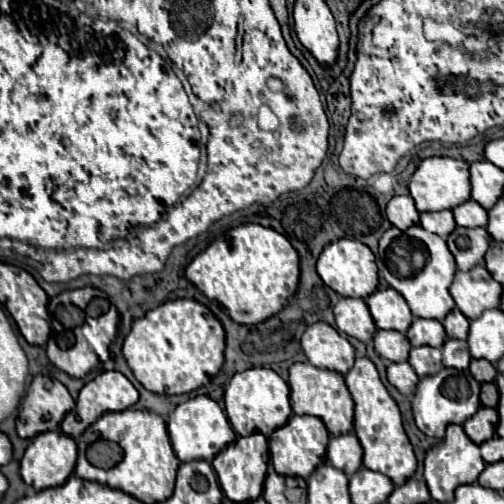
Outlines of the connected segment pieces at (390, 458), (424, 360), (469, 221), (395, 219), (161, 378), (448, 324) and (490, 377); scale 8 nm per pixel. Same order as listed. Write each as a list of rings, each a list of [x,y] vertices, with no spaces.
[[[369,358],[355,360],[355,366],[345,376],[345,384],[355,402],[355,434],[365,450],[363,464],[369,470],[381,472],[387,478],[391,478],[391,482],[395,486],[401,486],[409,476],[413,476],[413,472],[417,468],[417,460],[413,454],[413,446],[403,430],[397,402],[389,396],[387,388],[383,386],[383,382],[377,374],[375,364]]]
[[[433,346],[411,348],[409,364],[413,366],[413,370],[417,372],[419,378],[425,378],[429,374],[437,374],[443,368],[443,364],[441,364],[441,348],[433,348]]]
[[[467,200],[465,204],[459,204],[457,208],[453,208],[453,214],[457,226],[465,226],[465,228],[487,226],[487,212],[475,200]]]
[[[393,196],[387,204],[387,218],[397,228],[409,228],[419,224],[419,212],[411,196]]]
[[[171,300],[149,310],[133,322],[123,342],[123,356],[135,378],[155,394],[185,394],[197,390],[207,378],[215,376],[223,366],[225,330],[209,308],[197,300]]]
[[[453,308],[445,320],[443,320],[443,328],[447,332],[449,338],[459,338],[459,340],[465,340],[467,338],[467,332],[469,332],[469,320],[461,314],[461,310]]]
[[[471,360],[469,370],[471,370],[473,378],[477,382],[481,382],[481,384],[483,382],[493,382],[495,380],[495,374],[497,374],[497,370],[493,368],[493,364],[487,362],[487,360]]]

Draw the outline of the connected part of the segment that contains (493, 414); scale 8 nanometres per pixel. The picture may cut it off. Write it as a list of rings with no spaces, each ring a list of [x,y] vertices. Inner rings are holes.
[[[481,406],[465,424],[463,424],[463,430],[465,434],[475,442],[475,444],[481,444],[485,440],[489,440],[493,434],[495,434],[495,426],[497,426],[497,410],[495,408],[485,408]]]

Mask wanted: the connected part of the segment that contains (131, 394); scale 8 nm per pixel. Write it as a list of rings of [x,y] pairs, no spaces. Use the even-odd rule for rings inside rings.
[[[103,372],[81,388],[77,406],[65,416],[61,430],[71,438],[77,438],[101,414],[127,410],[137,398],[137,388],[121,372]]]

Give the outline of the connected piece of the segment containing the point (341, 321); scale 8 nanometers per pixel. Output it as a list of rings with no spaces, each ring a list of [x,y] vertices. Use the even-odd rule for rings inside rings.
[[[341,298],[335,308],[335,322],[337,322],[337,330],[353,336],[361,342],[369,342],[375,334],[375,324],[373,318],[369,314],[369,308],[365,304],[365,300],[361,298]]]

